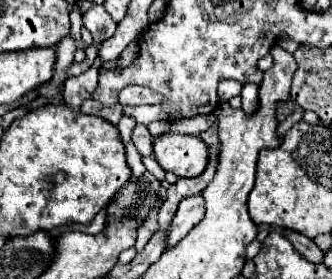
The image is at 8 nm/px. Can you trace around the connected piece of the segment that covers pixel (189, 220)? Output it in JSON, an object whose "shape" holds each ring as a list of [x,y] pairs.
{"shape":[[[201,193],[183,199],[179,203],[179,209],[177,209],[175,217],[173,217],[167,247],[177,245],[203,219],[203,215],[205,215],[205,199],[203,199]]]}

